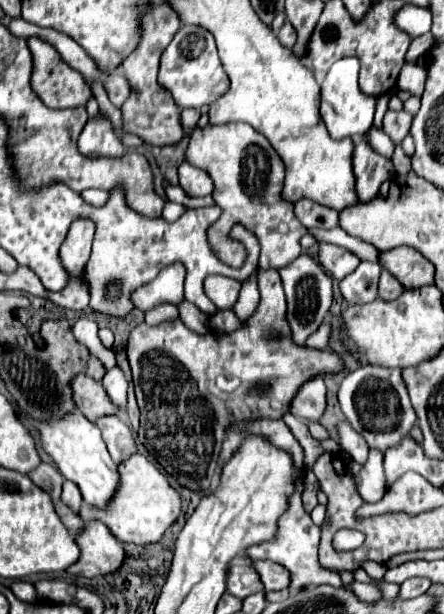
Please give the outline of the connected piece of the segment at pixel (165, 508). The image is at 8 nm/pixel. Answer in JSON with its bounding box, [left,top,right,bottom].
[80,453,180,545]

